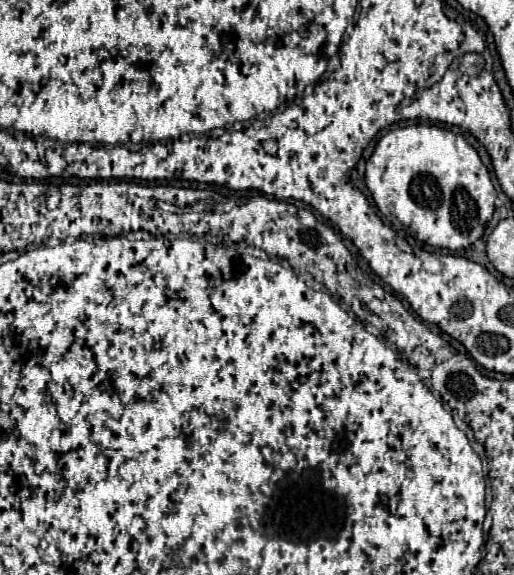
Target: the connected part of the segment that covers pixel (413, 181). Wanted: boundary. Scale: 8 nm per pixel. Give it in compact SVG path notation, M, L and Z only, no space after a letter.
M413 124L387 132L367 160L365 182L379 212L393 228L407 230L413 238L433 248L447 248L451 252L465 250L483 236L485 224L493 216L493 202L497 198L491 176L477 150L461 134L435 124Z

